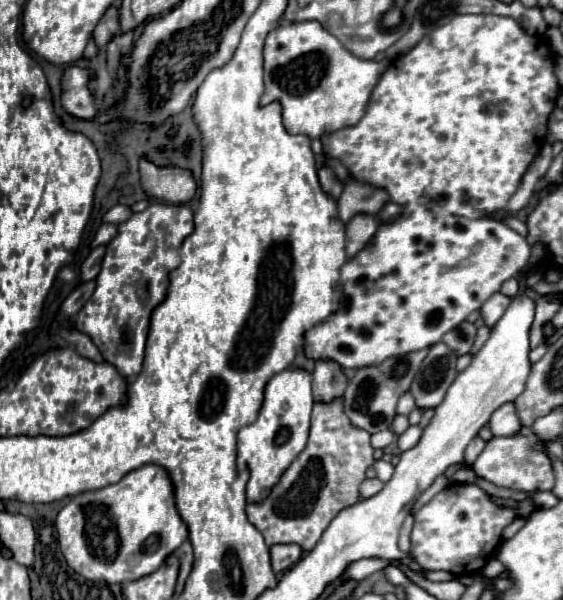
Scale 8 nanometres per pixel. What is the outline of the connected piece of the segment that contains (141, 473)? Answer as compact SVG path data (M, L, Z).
M154 464L140 466L128 472L116 484L74 496L58 512L56 530L58 530L60 550L68 566L74 572L82 574L86 580L98 580L108 584L138 580L142 576L156 572L160 564L166 560L166 556L172 554L188 538L188 528L178 516L178 510L174 504L174 492L172 492L172 482L168 478L168 472L162 466L154 466Z

